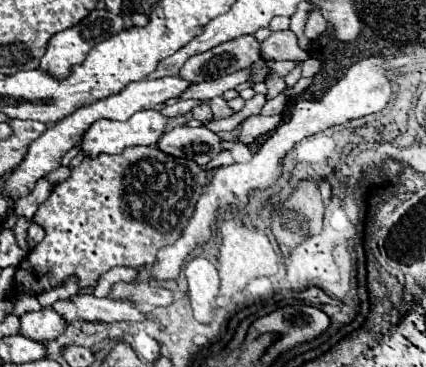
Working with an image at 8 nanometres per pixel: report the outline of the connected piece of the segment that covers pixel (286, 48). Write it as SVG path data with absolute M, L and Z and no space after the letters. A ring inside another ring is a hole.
M291 30L271 32L271 36L261 44L263 60L295 60L305 62L309 58L307 50L299 48L297 36Z

